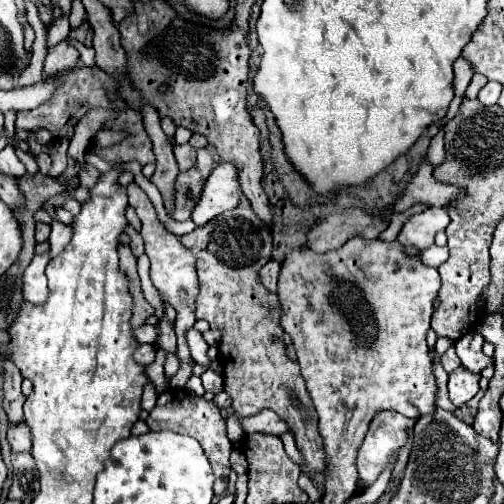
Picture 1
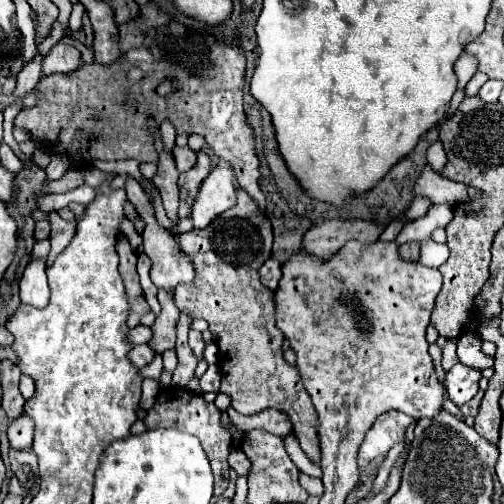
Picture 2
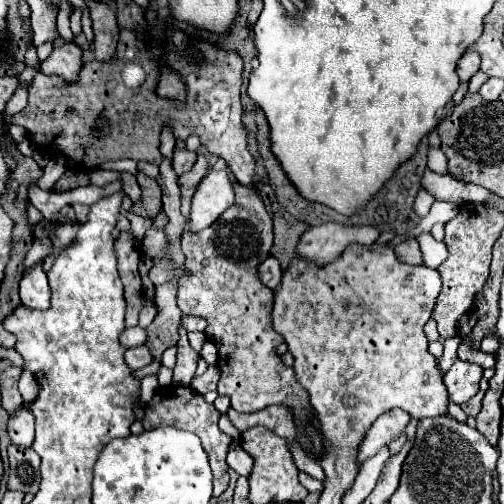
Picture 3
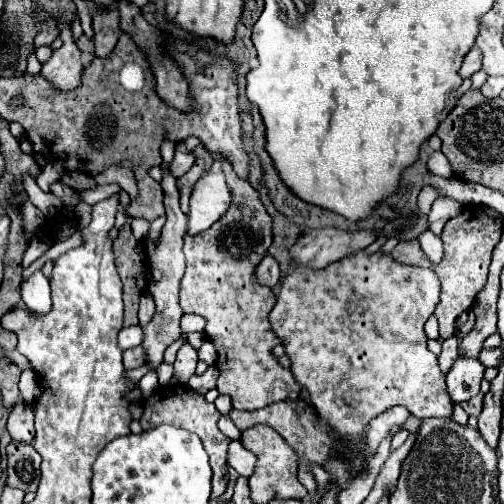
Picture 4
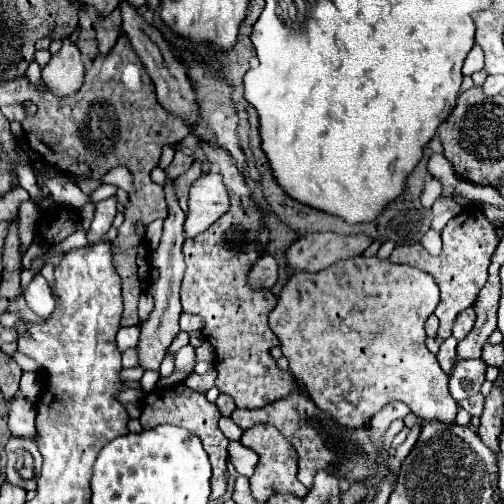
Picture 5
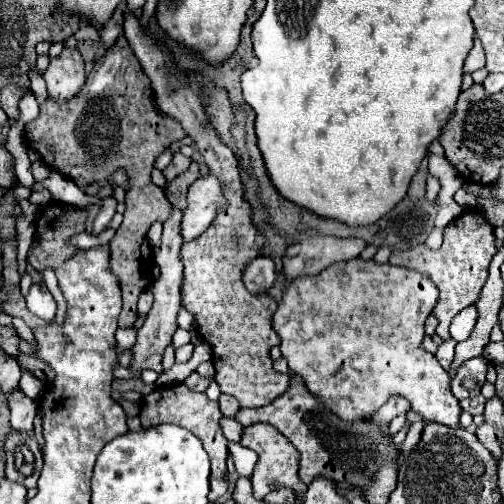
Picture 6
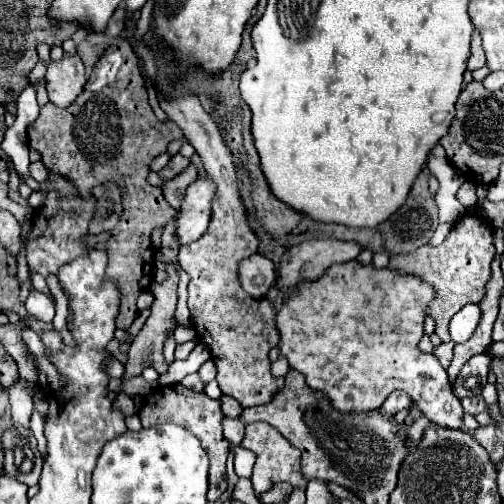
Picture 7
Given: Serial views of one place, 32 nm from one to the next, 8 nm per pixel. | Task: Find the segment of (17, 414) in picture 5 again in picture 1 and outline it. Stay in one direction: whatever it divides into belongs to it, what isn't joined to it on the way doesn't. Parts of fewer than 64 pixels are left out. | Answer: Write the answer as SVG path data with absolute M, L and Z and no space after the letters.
M26 424L10 426L10 430L8 430L8 442L10 442L12 452L30 452L32 438L30 438L28 426Z

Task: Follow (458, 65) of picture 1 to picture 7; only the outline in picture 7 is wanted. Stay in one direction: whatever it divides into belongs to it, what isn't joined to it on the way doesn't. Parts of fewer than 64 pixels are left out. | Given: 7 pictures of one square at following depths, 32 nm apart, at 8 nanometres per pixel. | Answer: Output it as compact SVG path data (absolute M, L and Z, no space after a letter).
M474 32L474 36L472 36L472 54L466 62L466 70L470 70L470 72L478 70L484 64L486 64L486 58L484 58L484 50L482 50L482 44L480 44L480 36L478 36L478 32Z

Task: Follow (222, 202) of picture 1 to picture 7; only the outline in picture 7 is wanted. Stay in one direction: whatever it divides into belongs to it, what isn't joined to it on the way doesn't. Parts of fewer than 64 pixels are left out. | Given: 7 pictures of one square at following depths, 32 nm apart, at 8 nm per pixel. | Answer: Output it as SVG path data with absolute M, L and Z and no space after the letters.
M198 178L186 190L186 200L178 214L178 238L182 244L198 240L212 218L212 202L216 196L216 184L212 178Z

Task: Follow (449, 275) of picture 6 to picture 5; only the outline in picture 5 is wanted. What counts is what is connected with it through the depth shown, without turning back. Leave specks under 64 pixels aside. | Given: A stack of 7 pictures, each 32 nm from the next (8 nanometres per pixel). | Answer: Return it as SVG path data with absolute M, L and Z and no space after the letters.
M464 208L462 214L458 214L454 220L450 220L441 232L443 240L442 256L432 256L425 251L420 243L414 245L400 245L396 247L390 260L396 264L406 264L430 272L438 286L440 286L440 304L436 308L436 316L440 320L438 336L450 338L452 336L452 324L456 316L470 308L480 292L480 288L486 284L488 276L488 264L492 258L492 252L496 248L498 240L498 226L492 224L486 214L482 214L482 208Z

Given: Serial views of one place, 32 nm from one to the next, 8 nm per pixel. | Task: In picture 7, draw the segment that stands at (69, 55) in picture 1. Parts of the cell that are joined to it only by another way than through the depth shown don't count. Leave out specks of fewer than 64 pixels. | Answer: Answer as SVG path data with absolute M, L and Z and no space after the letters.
M64 54L62 60L52 60L46 70L46 88L48 96L56 106L68 106L82 92L86 84L86 72L80 56Z

